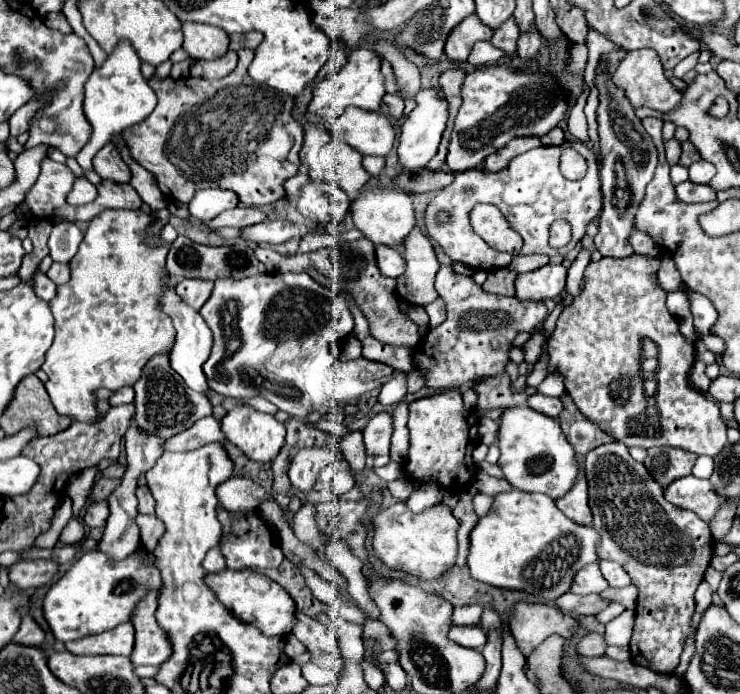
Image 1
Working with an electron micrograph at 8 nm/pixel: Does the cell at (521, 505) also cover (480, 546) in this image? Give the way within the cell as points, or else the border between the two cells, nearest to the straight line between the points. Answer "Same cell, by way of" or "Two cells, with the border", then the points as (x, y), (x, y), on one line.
Same cell, by way of (518, 526)

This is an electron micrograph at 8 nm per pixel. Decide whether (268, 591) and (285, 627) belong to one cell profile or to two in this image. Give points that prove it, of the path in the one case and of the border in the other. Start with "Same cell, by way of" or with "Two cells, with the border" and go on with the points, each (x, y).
Same cell, by way of (270, 611)

